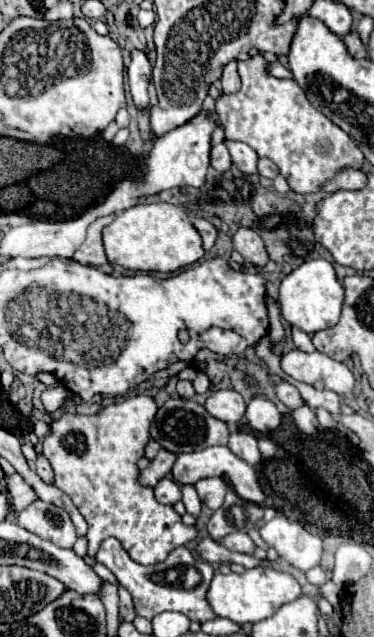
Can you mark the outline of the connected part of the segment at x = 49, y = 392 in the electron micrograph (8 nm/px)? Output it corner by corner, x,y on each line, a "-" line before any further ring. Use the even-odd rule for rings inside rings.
53,384
51,388
43,390
43,394
41,394
43,410
47,414
55,414
67,400
69,400
69,392
61,384

